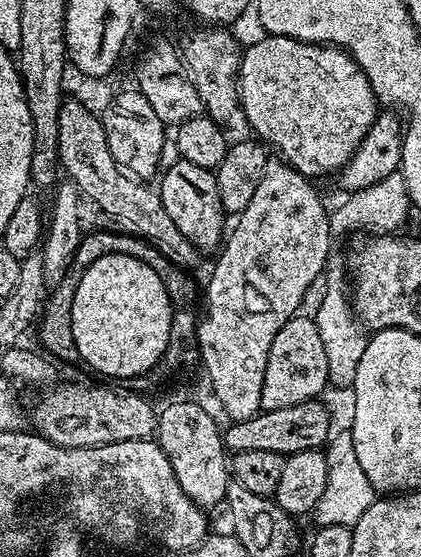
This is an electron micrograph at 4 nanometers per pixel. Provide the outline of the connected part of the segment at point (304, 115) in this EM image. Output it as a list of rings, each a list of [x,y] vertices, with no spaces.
[[[266,34],[262,36],[259,42],[252,43],[250,47],[247,45],[245,49],[243,49],[242,63],[238,69],[238,100],[240,103],[241,117],[246,117],[247,124],[259,134],[255,135],[257,135],[277,157],[288,163],[292,168],[296,168],[299,172],[305,174],[306,177],[311,180],[318,180],[321,174],[331,173],[330,175],[333,175],[335,172],[341,170],[344,164],[348,164],[348,160],[356,152],[360,142],[364,140],[368,128],[372,128],[374,119],[377,118],[380,113],[380,103],[378,99],[374,97],[372,84],[368,80],[368,76],[360,68],[360,64],[356,64],[356,60],[353,56],[344,50],[339,50],[337,46],[320,42],[301,42],[295,38],[276,36],[275,34]]]

